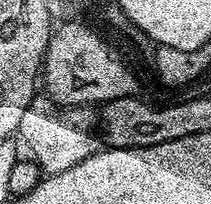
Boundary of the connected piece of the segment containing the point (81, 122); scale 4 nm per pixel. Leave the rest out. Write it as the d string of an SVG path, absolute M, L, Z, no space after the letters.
M44 94L33 96L30 106L26 106L26 114L22 114L18 136L19 139L24 139L24 144L28 147L27 155L49 176L62 170L70 170L70 166L82 162L98 148L93 109L88 106L79 108L58 106Z

